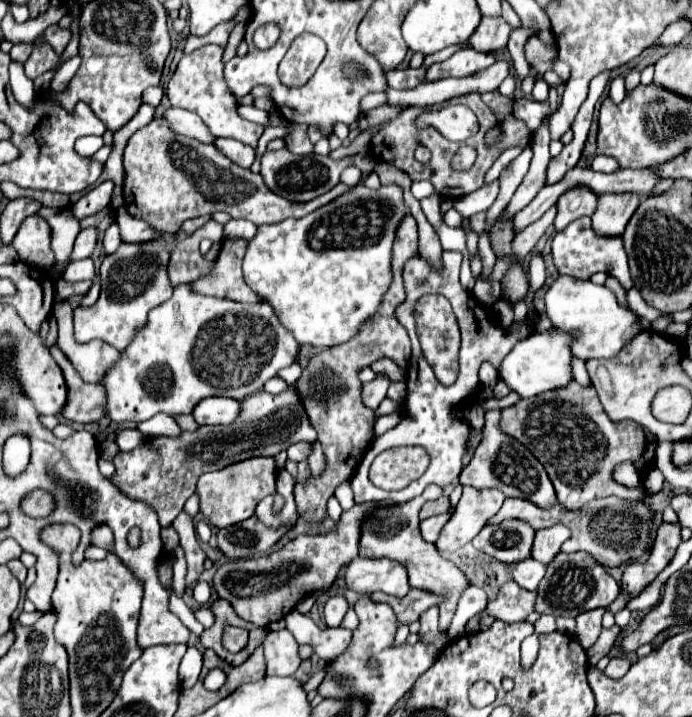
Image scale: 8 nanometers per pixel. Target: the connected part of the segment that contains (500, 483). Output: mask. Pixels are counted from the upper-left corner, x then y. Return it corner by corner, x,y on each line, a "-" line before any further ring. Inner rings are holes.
488,410
480,446
476,448
470,464
466,464
460,472
460,486
472,486
478,490
496,488
502,490
506,496
526,498
530,502
538,502
538,506
544,508
552,506
552,502
556,502
556,492
546,470
540,466
540,462
530,454
526,446
522,446
516,438
504,434
498,424
500,424
500,410

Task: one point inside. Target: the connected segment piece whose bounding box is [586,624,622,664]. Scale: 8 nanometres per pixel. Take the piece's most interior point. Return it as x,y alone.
608,636

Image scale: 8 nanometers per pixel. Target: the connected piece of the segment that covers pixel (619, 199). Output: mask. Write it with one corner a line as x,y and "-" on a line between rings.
634,192
600,194
598,208
592,214
592,228
596,230
596,234
620,236
638,204
640,204
640,196

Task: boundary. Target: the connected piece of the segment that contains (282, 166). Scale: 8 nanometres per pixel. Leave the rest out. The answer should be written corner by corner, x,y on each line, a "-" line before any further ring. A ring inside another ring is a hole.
278,150
278,152
264,152
260,174
274,194
278,194
286,200
292,200
292,202
308,202
320,194
330,192
340,182
342,170
348,166
356,166
362,172
374,170
376,158
372,156
372,152
370,152
370,156
368,156
368,152
364,152
364,154
352,154
352,156
344,156
340,160
332,160
330,156
318,156
318,154
298,156
290,150

